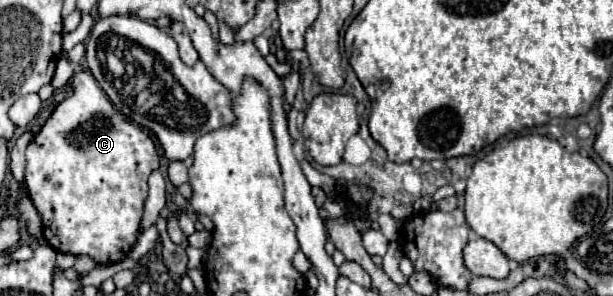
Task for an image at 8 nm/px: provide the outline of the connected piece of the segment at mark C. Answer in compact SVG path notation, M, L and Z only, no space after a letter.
M76 73L68 85L72 87L72 95L54 109L26 149L24 183L42 217L44 237L52 249L72 255L90 255L96 263L108 265L126 257L136 243L144 201L148 197L148 175L158 169L158 151L148 131L126 119L112 105L92 73Z

